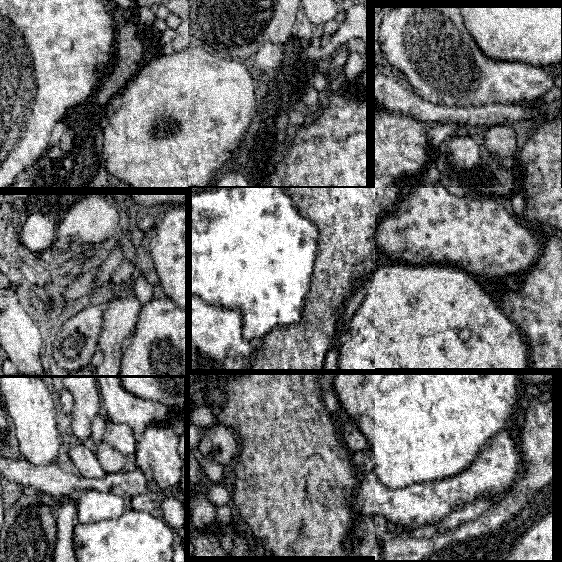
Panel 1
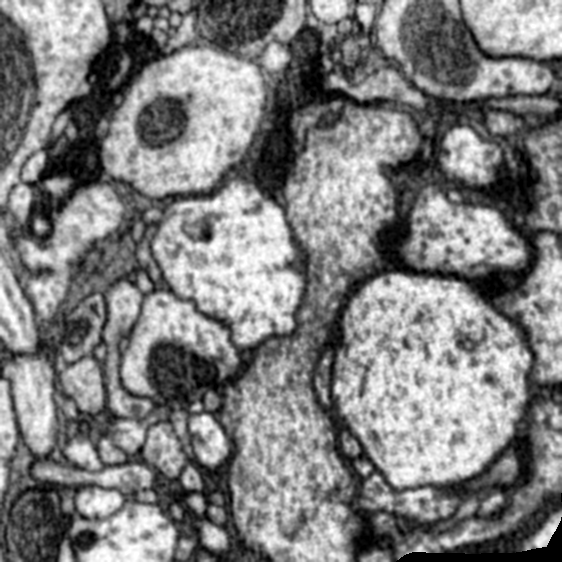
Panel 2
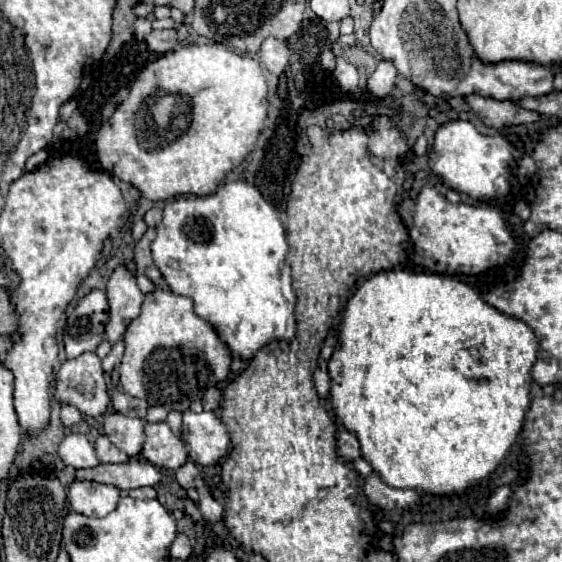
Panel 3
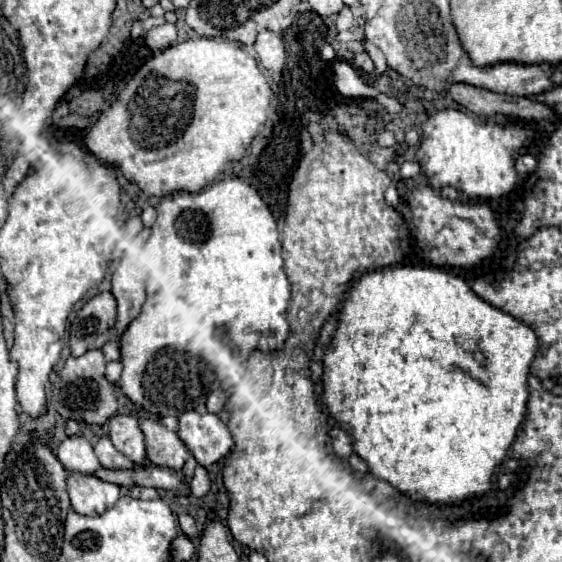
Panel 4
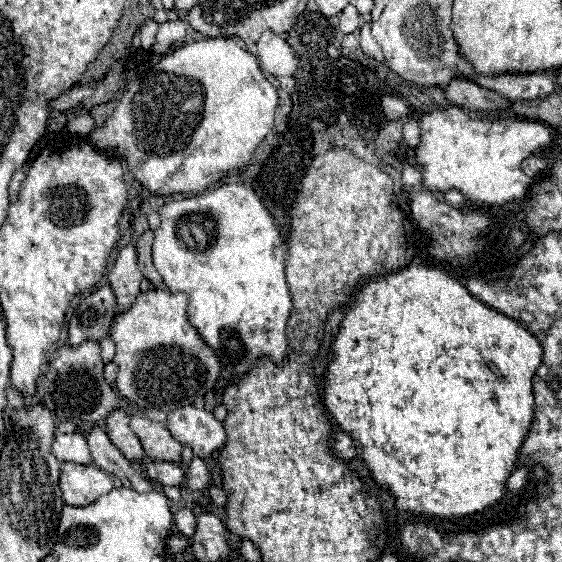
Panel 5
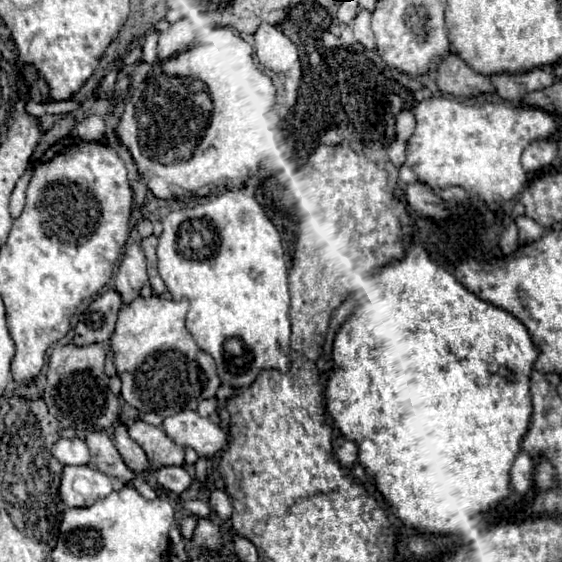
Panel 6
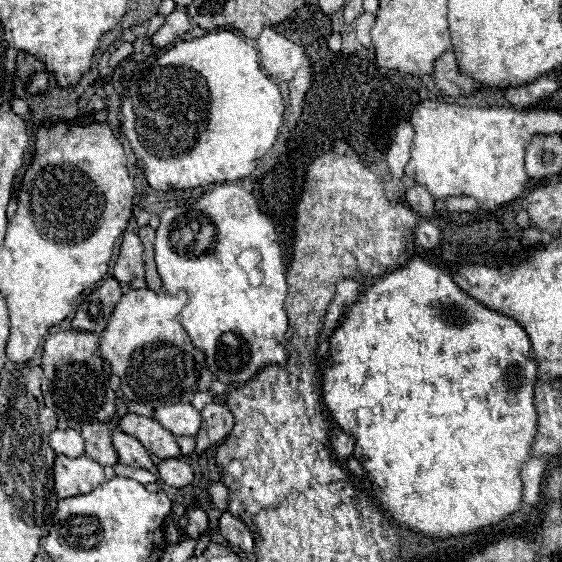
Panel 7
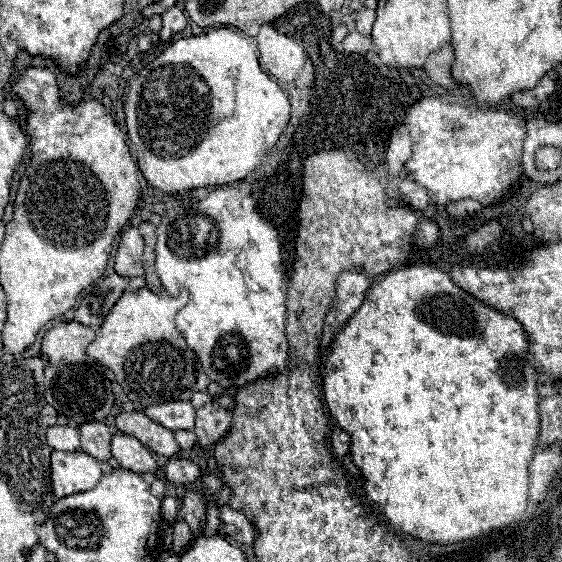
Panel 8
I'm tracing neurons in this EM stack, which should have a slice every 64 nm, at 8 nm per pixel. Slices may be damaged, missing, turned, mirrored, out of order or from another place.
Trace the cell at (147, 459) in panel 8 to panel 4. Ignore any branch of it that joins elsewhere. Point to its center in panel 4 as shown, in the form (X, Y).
(124, 430)

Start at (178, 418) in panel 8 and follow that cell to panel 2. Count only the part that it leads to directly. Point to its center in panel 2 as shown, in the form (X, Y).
(211, 445)

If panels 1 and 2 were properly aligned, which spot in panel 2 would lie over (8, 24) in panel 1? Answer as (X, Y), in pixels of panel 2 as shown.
(8, 25)

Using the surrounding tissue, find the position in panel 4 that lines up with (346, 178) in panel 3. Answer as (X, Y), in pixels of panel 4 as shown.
(342, 174)

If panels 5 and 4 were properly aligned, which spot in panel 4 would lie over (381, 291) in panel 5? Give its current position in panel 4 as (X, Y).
(377, 287)

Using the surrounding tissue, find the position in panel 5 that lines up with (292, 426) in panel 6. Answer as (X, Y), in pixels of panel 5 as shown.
(289, 419)

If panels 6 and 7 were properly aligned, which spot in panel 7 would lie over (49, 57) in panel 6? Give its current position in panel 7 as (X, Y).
(46, 50)

